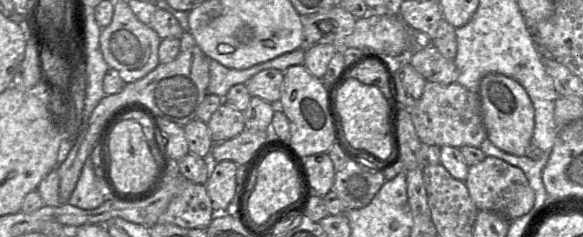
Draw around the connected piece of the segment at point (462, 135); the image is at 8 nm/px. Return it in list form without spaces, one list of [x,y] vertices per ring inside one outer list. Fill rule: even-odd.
[[[426,82],[417,105],[406,110],[411,116],[414,129],[422,143],[438,147],[471,146],[479,148],[487,139],[478,93],[472,92],[456,82],[447,85]]]

